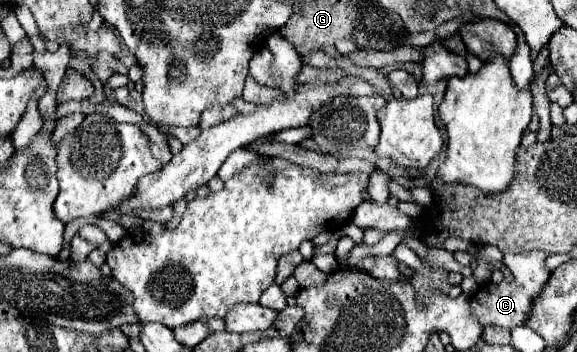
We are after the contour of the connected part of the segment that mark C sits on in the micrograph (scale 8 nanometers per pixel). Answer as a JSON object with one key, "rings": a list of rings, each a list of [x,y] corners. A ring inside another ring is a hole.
{"rings":[[[528,251],[528,253],[516,253],[516,255],[504,255],[504,265],[508,265],[512,279],[504,279],[502,283],[486,283],[482,285],[470,299],[472,309],[476,311],[476,317],[482,325],[494,325],[512,329],[518,325],[524,325],[526,319],[532,313],[534,297],[542,291],[544,283],[550,279],[552,271],[544,265],[548,253],[544,251]]]}

